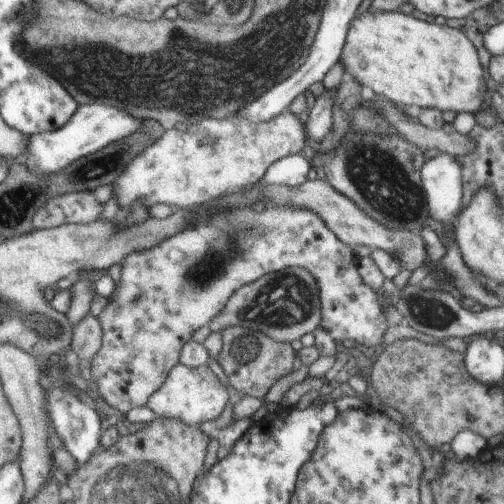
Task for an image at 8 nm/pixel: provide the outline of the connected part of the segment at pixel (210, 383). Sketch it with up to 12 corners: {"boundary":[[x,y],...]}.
{"boundary":[[180,364],[146,401],[187,426],[212,421],[227,390],[207,365]]}

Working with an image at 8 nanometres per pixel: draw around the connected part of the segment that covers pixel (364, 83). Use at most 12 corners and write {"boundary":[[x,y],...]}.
{"boundary":[[353,16],[337,62],[365,94],[474,115],[485,76],[459,30]]}

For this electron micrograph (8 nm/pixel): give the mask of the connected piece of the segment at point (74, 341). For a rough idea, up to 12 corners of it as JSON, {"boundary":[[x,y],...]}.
{"boundary":[[87,314],[72,326],[70,349],[91,361],[102,341],[98,318]]}

